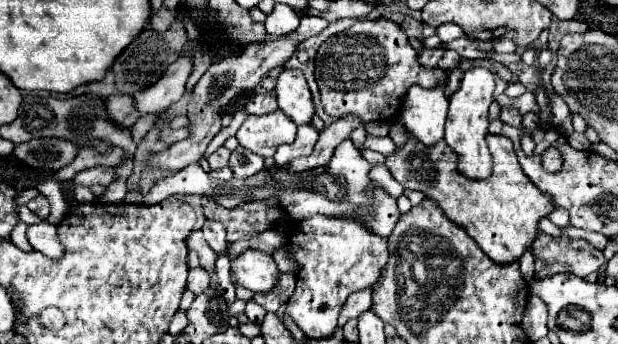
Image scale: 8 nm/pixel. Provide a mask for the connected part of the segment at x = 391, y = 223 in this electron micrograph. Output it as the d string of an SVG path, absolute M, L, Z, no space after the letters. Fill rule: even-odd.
M345 139L335 149L333 157L329 159L329 165L321 169L311 169L309 173L293 173L291 169L285 169L285 167L273 167L273 169L263 169L261 173L245 177L245 179L233 177L229 181L221 181L205 173L199 163L193 163L169 177L155 181L149 193L143 197L143 203L155 205L159 201L165 201L169 195L171 197L173 195L199 195L199 197L213 197L213 201L217 201L219 205L231 209L245 201L263 201L263 199L273 197L291 215L293 221L307 219L315 213L331 215L331 217L361 217L373 229L373 233L391 235L401 213L397 209L397 201L389 197L383 189L377 189L373 185L373 181L369 179L369 169L371 169L371 163L365 161L363 155L359 155L351 139ZM363 189L375 191L375 199L371 203L361 197Z

